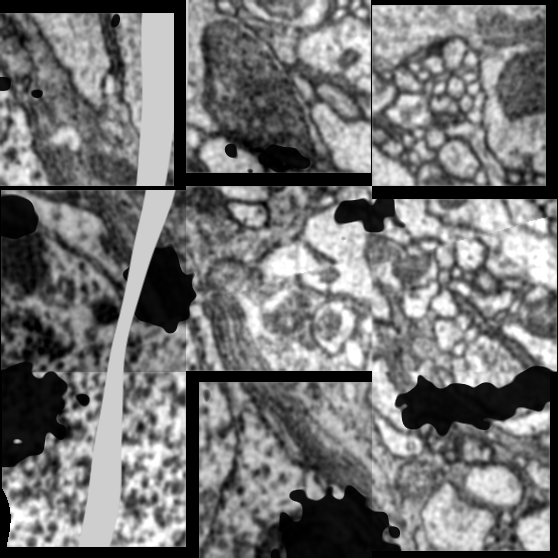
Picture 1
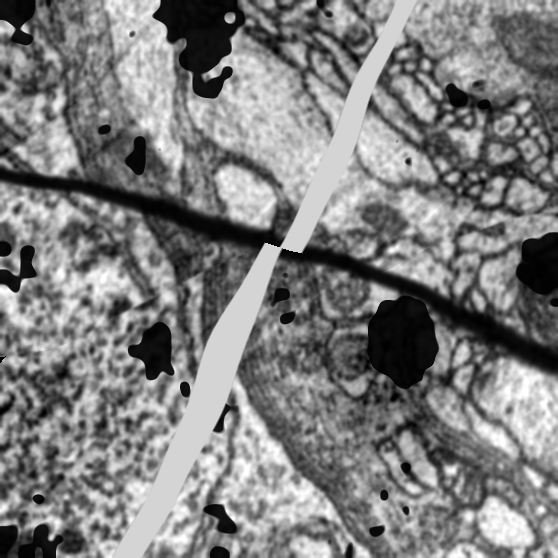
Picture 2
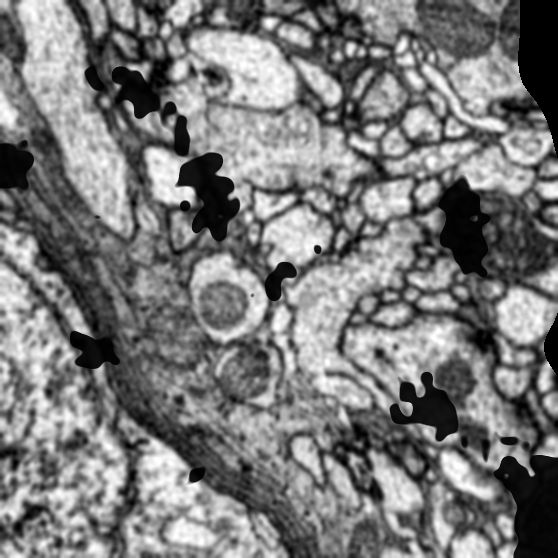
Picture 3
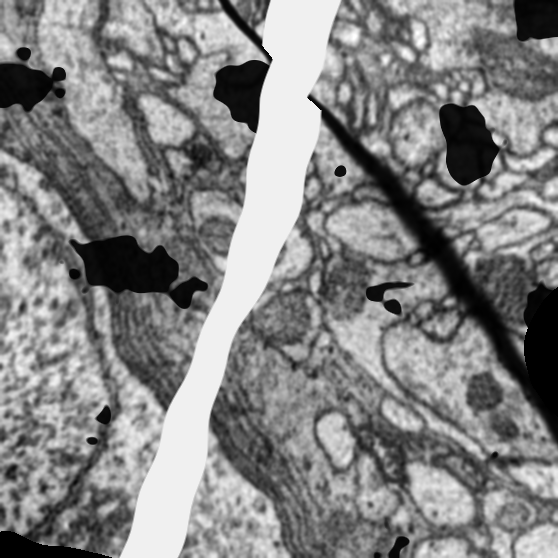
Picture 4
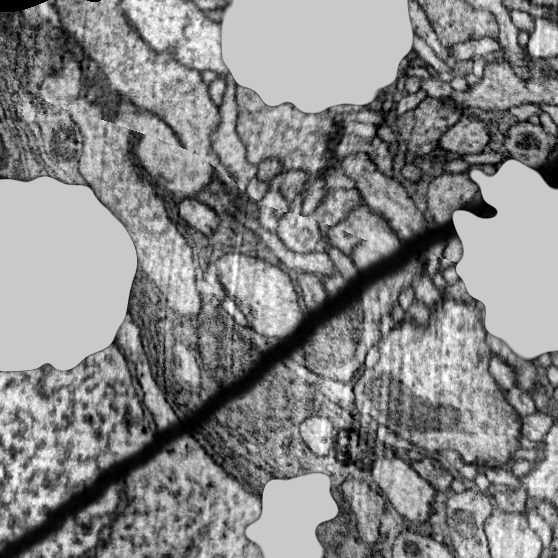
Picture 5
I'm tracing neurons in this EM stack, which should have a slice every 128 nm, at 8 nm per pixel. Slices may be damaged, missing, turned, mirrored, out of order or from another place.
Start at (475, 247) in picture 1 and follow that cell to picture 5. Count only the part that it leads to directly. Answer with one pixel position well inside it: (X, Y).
(449, 192)

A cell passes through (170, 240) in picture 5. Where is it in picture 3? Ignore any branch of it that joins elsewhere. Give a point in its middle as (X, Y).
(57, 70)

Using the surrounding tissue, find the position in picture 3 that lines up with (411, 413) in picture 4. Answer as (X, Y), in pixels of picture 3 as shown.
(361, 399)

